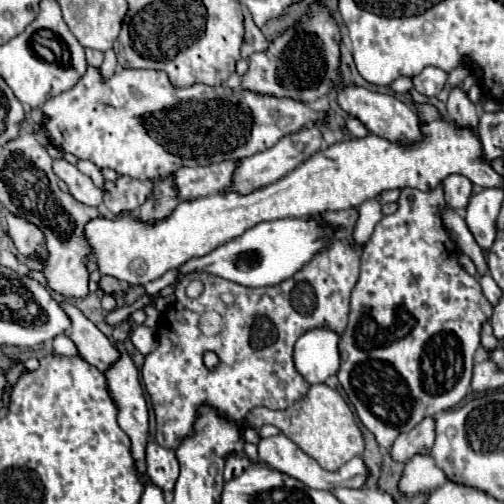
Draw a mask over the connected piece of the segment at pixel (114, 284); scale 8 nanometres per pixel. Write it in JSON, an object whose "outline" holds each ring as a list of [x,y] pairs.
{"outline":[[[104,275],[104,277],[98,281],[98,289],[100,289],[100,291],[106,291],[106,293],[114,293],[114,295],[118,295],[118,297],[124,297],[122,281],[118,281],[116,277],[110,277],[110,275]]]}

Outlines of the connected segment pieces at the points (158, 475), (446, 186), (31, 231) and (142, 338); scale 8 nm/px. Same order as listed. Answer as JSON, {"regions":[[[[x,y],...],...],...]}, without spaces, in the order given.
{"regions":[[[[150,441],[146,447],[146,459],[150,481],[162,491],[172,491],[180,475],[176,453],[172,449],[160,447],[156,441]]],[[[448,175],[440,185],[444,189],[446,203],[452,209],[464,209],[466,201],[470,201],[472,189],[474,189],[472,181],[466,179],[466,177],[462,177],[462,175]]],[[[12,213],[6,215],[6,225],[8,225],[8,235],[12,237],[16,249],[26,257],[26,253],[30,253],[30,249],[34,249],[34,245],[38,245],[38,241],[44,239],[42,231],[26,221],[24,217],[16,217]]],[[[136,325],[132,335],[130,335],[134,347],[142,353],[142,355],[148,355],[152,353],[156,347],[158,347],[158,341],[156,341],[156,331],[146,327],[146,325]]]]}

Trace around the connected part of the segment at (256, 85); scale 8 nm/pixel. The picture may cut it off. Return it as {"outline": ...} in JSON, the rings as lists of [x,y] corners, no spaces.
{"outline":[[[324,5],[310,7],[310,17],[304,17],[298,27],[288,29],[274,39],[268,51],[254,53],[250,57],[250,69],[242,77],[242,87],[260,95],[290,97],[302,103],[316,101],[326,95],[330,87],[340,79],[340,31],[334,17]]]}

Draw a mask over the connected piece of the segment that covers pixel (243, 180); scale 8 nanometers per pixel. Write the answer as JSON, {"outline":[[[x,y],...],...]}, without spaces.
{"outline":[[[308,125],[306,129],[298,131],[298,133],[290,133],[286,137],[282,137],[282,141],[278,141],[278,145],[254,153],[250,157],[244,157],[234,173],[234,185],[230,189],[238,189],[238,193],[250,193],[250,189],[258,189],[258,185],[270,185],[270,181],[278,181],[278,177],[284,177],[286,173],[290,173],[290,169],[298,167],[302,161],[306,161],[306,157],[314,155],[318,149],[322,149],[324,139],[322,133],[316,125]]]}

